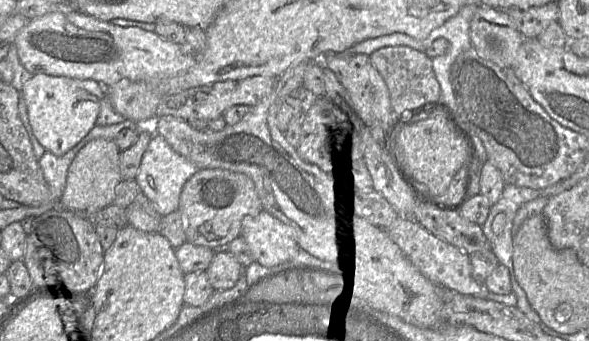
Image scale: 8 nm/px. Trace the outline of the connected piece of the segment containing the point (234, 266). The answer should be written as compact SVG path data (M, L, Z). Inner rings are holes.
M227 249L215 250L214 257L206 269L214 290L224 290L235 285L244 266Z

